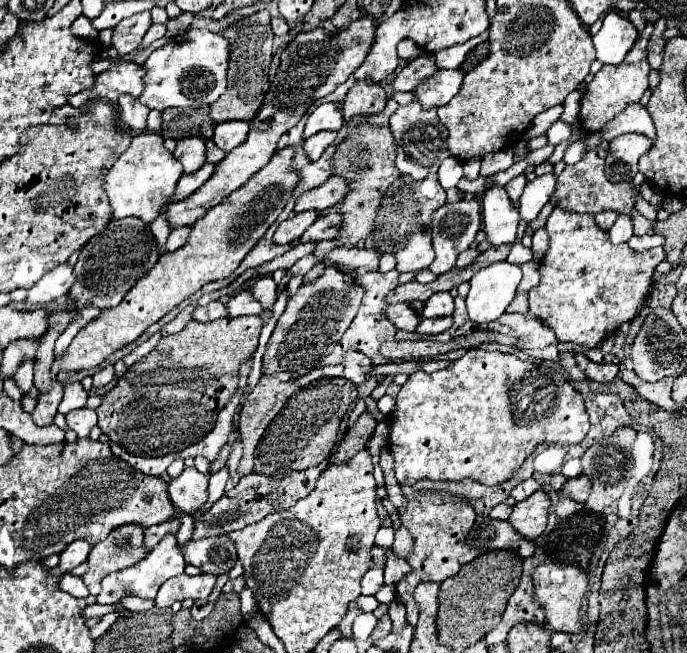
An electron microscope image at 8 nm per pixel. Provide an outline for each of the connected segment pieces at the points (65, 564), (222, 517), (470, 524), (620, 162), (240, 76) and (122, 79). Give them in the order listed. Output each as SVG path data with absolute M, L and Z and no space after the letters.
M75 540L73 544L69 544L61 554L59 554L59 566L63 572L71 572L73 568L77 568L79 564L83 564L87 560L91 546L85 540Z
M319 464L315 468L307 468L301 472L287 472L285 476L263 476L263 474L247 474L239 480L239 484L233 490L227 490L207 512L193 516L193 538L207 538L215 534L229 534L231 530L241 530L249 524L259 522L267 514L275 510L287 510L295 506L295 502L311 492L315 486L315 480L325 470L325 464Z
M421 490L415 494L415 498L407 498L403 508L397 508L397 516L401 520L401 526L409 530L413 536L413 552L405 558L411 566L411 572L395 584L397 600L405 604L407 608L407 622L417 624L417 608L413 600L413 590L419 582L443 582L449 576L455 576L461 566L469 564L477 556L489 552L489 550L513 550L521 558L527 558L533 554L535 546L529 540L523 540L509 522L493 520L489 516L479 516L475 508L461 496L451 496L445 490Z
M623 134L609 144L605 176L609 182L629 182L639 170L637 160L647 152L651 140L643 134Z
M267 10L251 14L221 32L229 40L229 70L227 70L227 90L219 100L209 104L213 122L227 120L253 120L257 110L263 104L263 96L269 88L269 64L273 56L273 32L271 32L271 16Z
M119 60L119 64L97 74L95 84L91 88L85 88L79 94L67 96L67 102L75 108L83 108L87 102L91 102L95 98L103 98L111 104L117 104L117 98L121 92L127 92L137 98L139 92L143 92L141 76L143 76L141 66L137 66L133 62Z

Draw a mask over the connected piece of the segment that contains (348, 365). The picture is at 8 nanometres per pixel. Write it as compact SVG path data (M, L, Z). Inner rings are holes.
M347 350L343 356L343 378L353 380L353 384L363 384L367 380L367 368L371 366L371 360L363 354L363 352L355 352L355 350Z

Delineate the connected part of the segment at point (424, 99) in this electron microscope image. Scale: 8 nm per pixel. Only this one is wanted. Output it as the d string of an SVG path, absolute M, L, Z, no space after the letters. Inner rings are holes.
M437 70L433 76L417 84L417 88L413 90L415 100L423 108L439 108L459 92L461 80L463 80L461 70Z

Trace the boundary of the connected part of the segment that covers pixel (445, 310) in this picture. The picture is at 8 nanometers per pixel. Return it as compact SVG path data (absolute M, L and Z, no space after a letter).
M435 292L423 310L423 318L443 318L453 314L453 298L449 292Z

